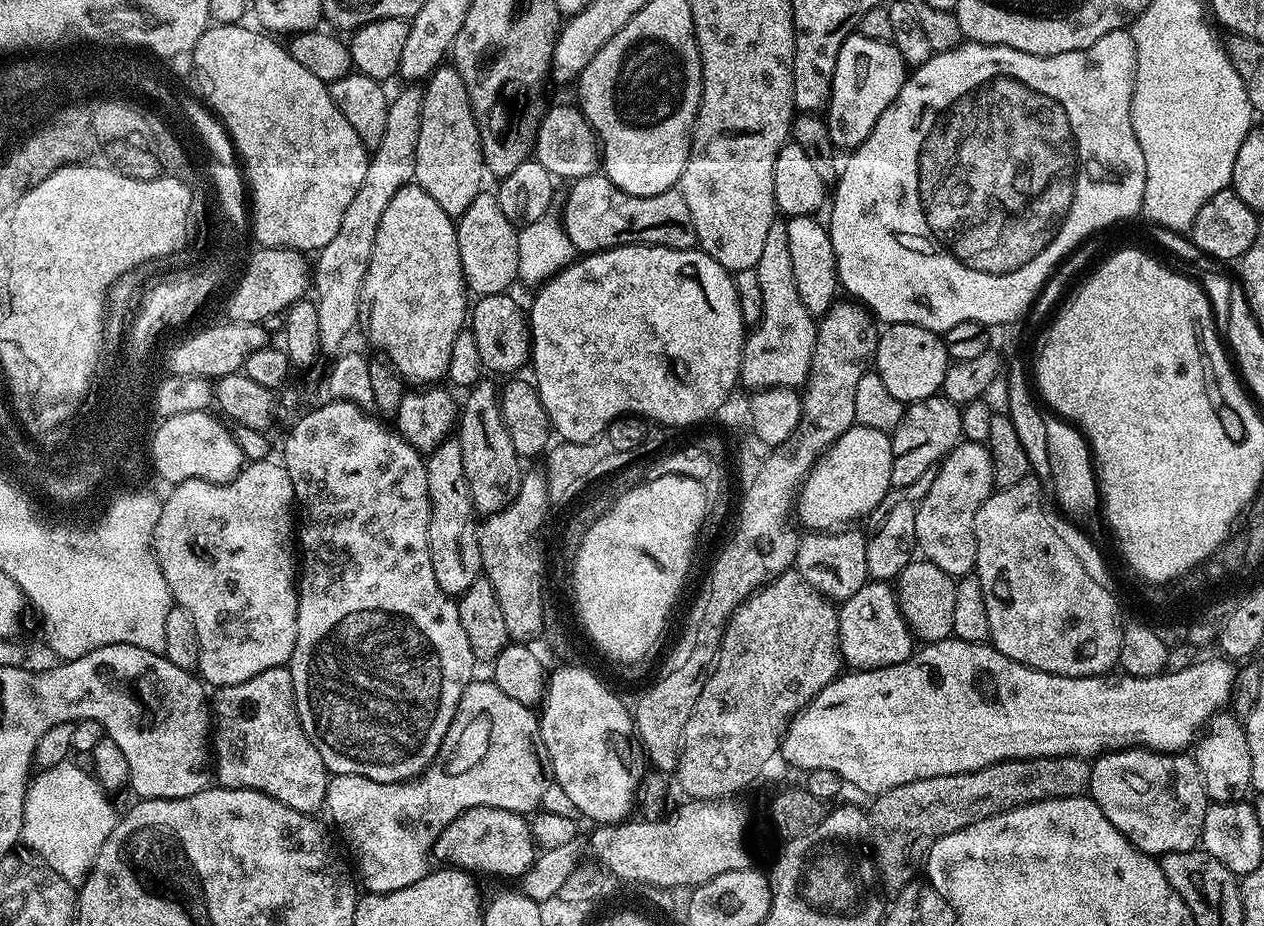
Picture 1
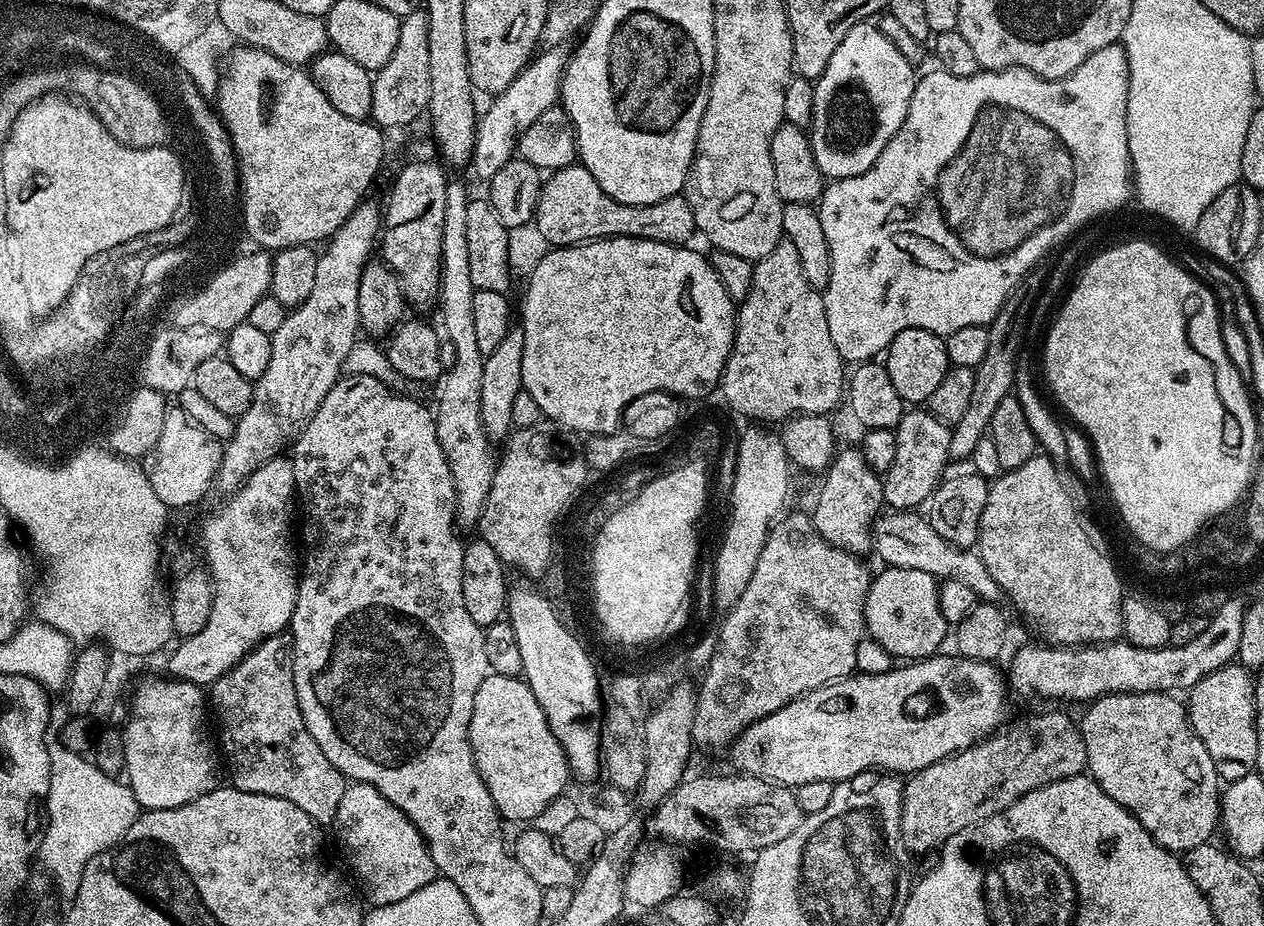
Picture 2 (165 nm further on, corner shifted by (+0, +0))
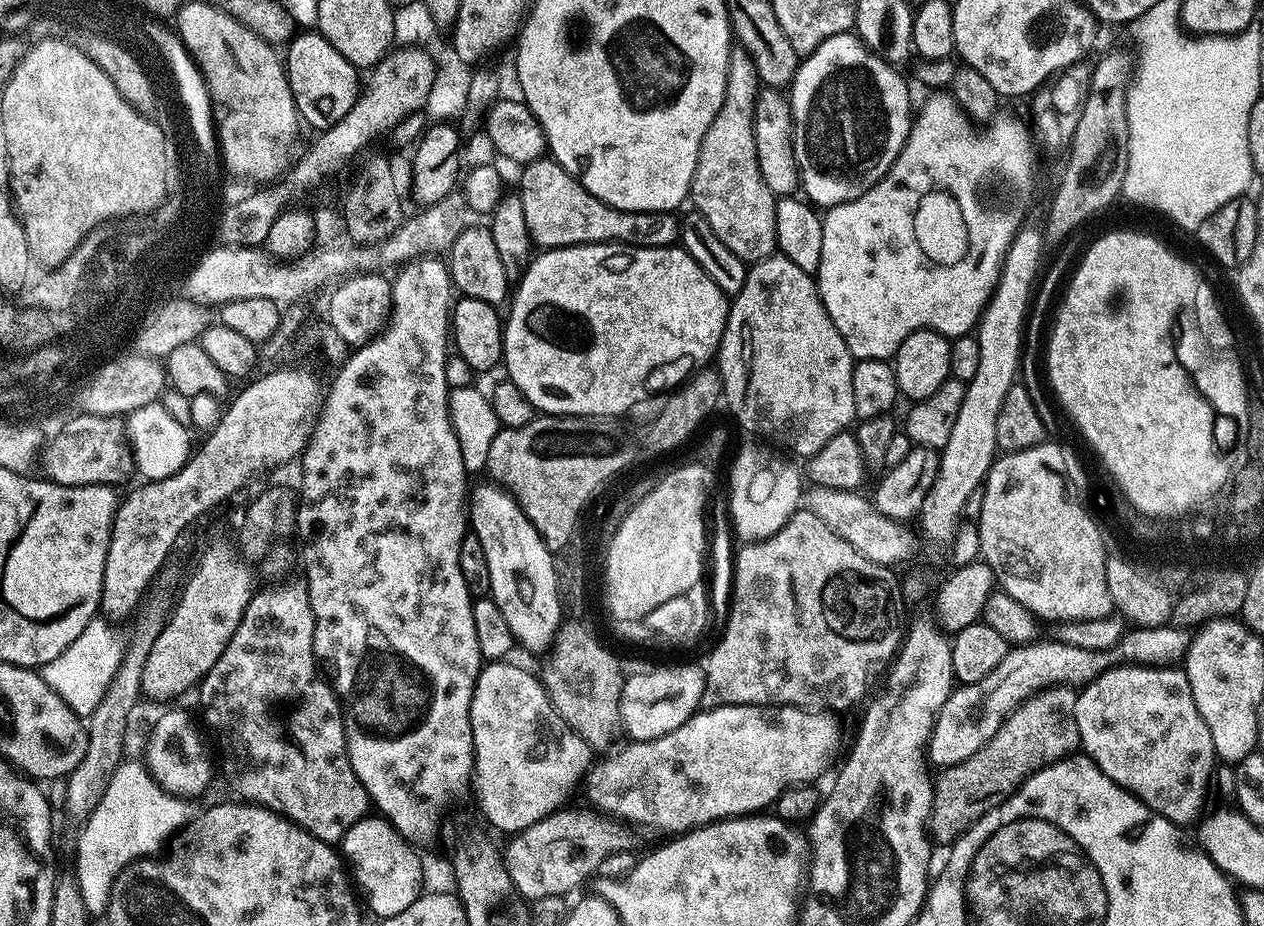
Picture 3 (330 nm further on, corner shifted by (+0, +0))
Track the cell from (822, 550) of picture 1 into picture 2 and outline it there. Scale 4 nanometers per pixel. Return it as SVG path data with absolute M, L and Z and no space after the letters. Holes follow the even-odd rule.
M859 447L843 448L833 455L832 463L823 473L824 481L820 484L816 505L810 511L810 519L827 544L850 552L853 556L863 557L864 552L871 553L874 548L872 530L882 512L884 482L868 465L868 459Z

